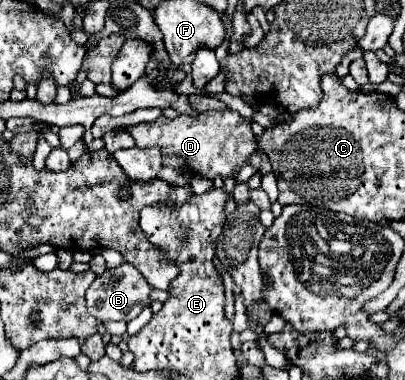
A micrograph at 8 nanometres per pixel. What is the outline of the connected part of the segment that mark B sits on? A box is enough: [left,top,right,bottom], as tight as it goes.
[87,263,153,321]

